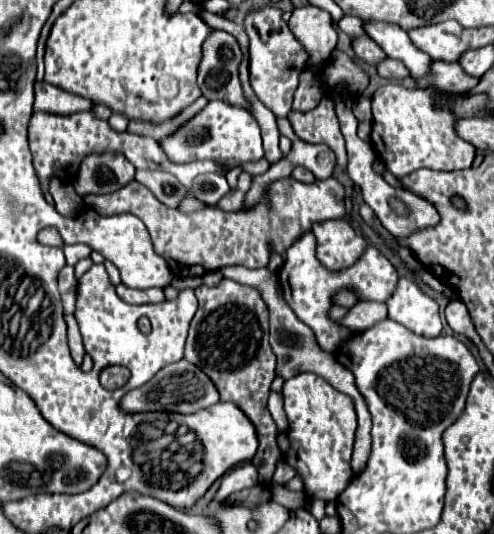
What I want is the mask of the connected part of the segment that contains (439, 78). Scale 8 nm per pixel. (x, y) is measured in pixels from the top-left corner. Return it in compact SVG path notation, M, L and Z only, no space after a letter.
M432 62L430 72L424 78L414 78L418 88L438 88L438 90L446 90L446 92L462 92L462 90L470 90L472 86L478 84L478 78L472 78L468 74L464 74L464 70L460 66L456 66L456 62Z

